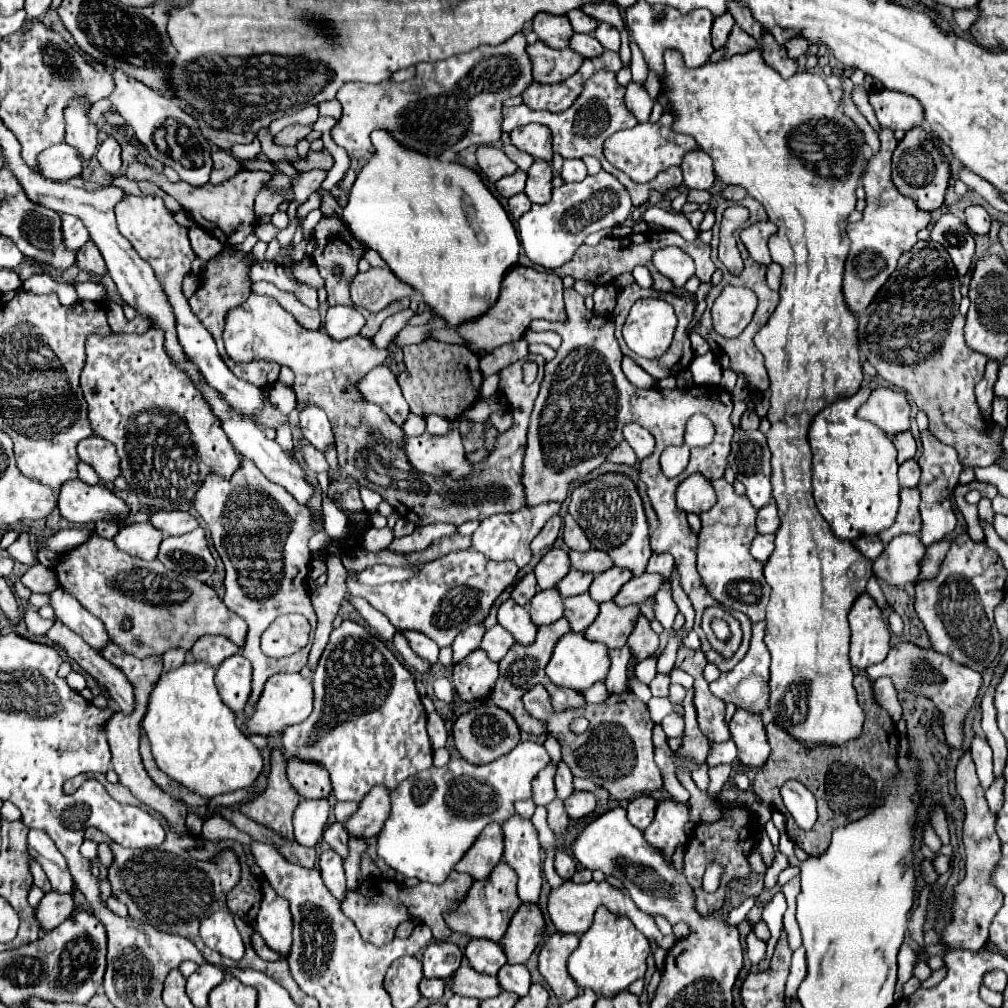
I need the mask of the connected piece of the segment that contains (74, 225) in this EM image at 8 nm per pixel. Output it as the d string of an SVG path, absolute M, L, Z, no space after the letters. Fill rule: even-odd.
M63 215L63 237L65 237L65 245L69 249L79 249L83 247L91 237L87 233L87 227L83 225L83 221L79 221L75 215Z

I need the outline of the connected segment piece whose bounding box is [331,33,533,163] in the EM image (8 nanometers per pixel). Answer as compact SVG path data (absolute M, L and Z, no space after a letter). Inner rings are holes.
M517 33L505 43L493 47L493 45L479 45L477 49L455 55L445 61L435 63L419 63L417 73L413 79L395 83L393 79L387 79L379 85L367 85L367 83L347 83L343 89L339 89L337 99L343 108L343 115L333 127L333 141L347 149L349 157L353 161L367 161L373 157L375 147L371 145L371 131L373 129L385 129L399 145L419 151L423 155L439 155L441 151L453 151L459 153L467 149L469 145L489 145L499 141L501 137L501 103L507 97L521 95L533 81L531 77L531 61L525 53L525 35Z

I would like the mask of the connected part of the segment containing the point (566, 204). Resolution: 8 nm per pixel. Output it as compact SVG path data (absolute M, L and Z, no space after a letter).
M607 171L587 175L585 181L565 183L553 189L553 197L547 205L533 205L529 213L519 219L519 239L525 255L547 269L557 269L571 261L583 239L601 229L613 229L631 215L633 203L627 189Z

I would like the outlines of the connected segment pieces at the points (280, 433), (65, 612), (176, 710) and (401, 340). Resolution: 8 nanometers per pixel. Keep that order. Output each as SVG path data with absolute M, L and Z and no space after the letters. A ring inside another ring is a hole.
M281 425L279 429L277 429L277 443L287 451L287 453L293 453L295 449L293 449L293 441L291 441L291 429L289 429L289 425Z
M59 587L47 595L49 595L49 605L55 611L55 617L63 625L81 635L83 641L97 651L107 645L109 635L105 631L105 625L95 615L87 613L87 609L83 609L83 605L79 605L79 601L71 597L71 593Z
M199 661L163 673L149 695L147 713L141 721L157 767L209 799L251 787L263 769L261 751L237 727L235 713L221 701L213 677L215 667Z
M421 325L421 327L405 327L401 329L395 339L393 339L393 345L397 347L405 347L405 345L411 345L411 343L421 343L425 337L429 337L429 325Z

